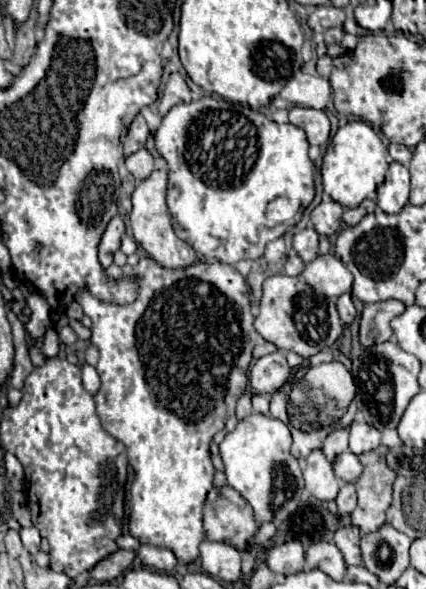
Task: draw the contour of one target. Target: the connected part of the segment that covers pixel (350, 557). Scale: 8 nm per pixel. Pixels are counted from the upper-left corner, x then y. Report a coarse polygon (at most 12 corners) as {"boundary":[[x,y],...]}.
{"boundary":[[357,526],[335,532],[335,544],[349,566],[363,562]]}

